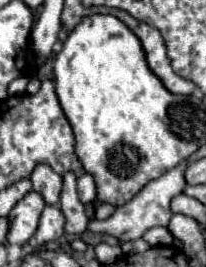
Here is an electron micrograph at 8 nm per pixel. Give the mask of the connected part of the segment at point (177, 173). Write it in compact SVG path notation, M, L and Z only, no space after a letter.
M186 165L174 167L174 169L166 171L162 177L150 181L130 203L118 207L116 213L114 213L110 219L106 219L106 221L92 219L92 221L88 223L88 229L90 229L90 231L96 231L96 233L112 235L112 237L116 237L118 241L126 243L126 241L130 241L130 239L140 239L150 227L156 227L156 225L166 227L168 221L170 221L170 217L172 217L170 201L172 201L172 197L180 195L182 189L184 189L184 185L186 185L186 181L184 181L184 167L186 167Z

